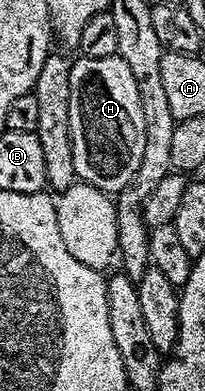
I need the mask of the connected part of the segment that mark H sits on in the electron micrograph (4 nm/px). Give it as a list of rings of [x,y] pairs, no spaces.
[[[119,55],[106,59],[77,56],[75,60],[71,62],[70,71],[70,135],[74,171],[81,182],[115,195],[128,186],[134,171],[138,171],[142,151],[146,148],[146,123],[142,123],[142,99],[138,99],[138,83]]]

